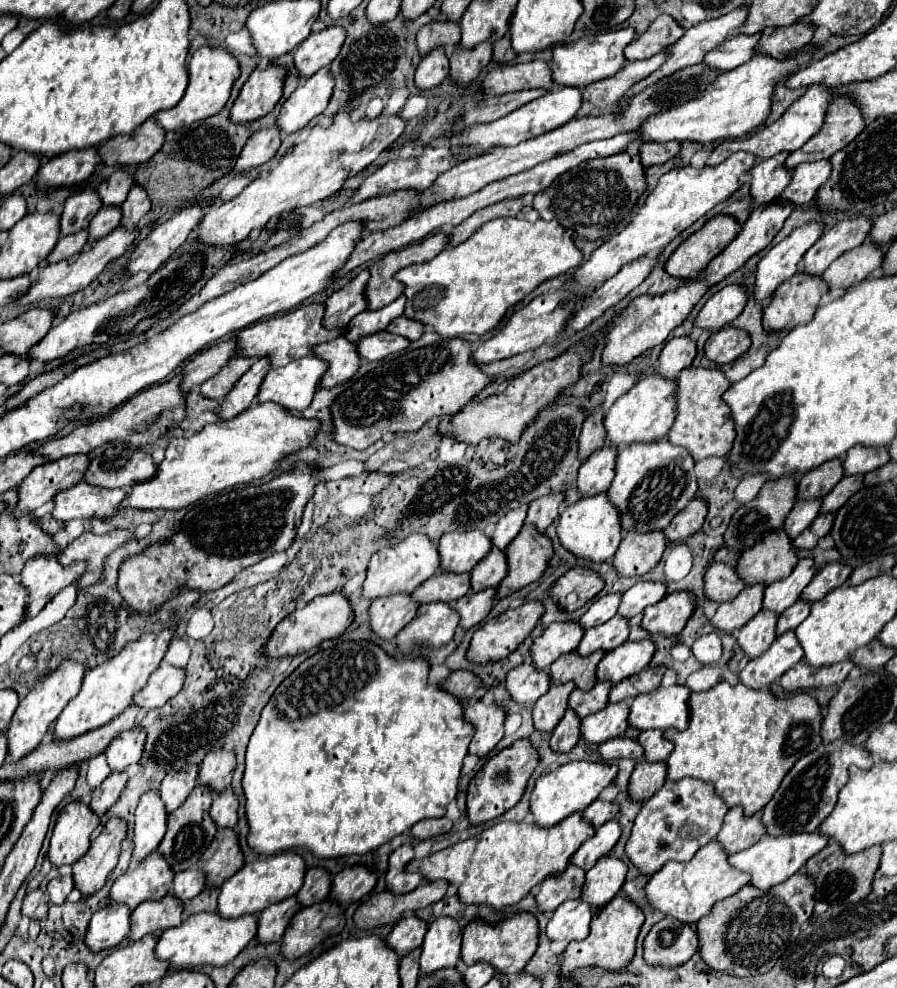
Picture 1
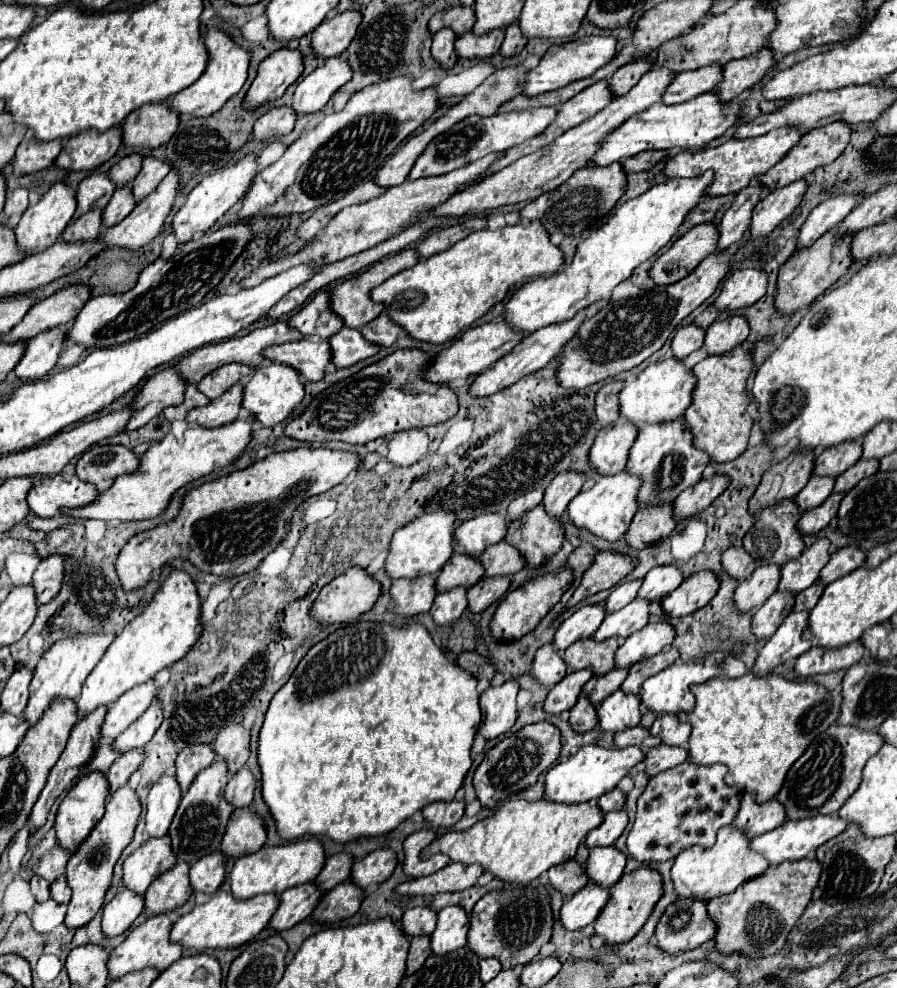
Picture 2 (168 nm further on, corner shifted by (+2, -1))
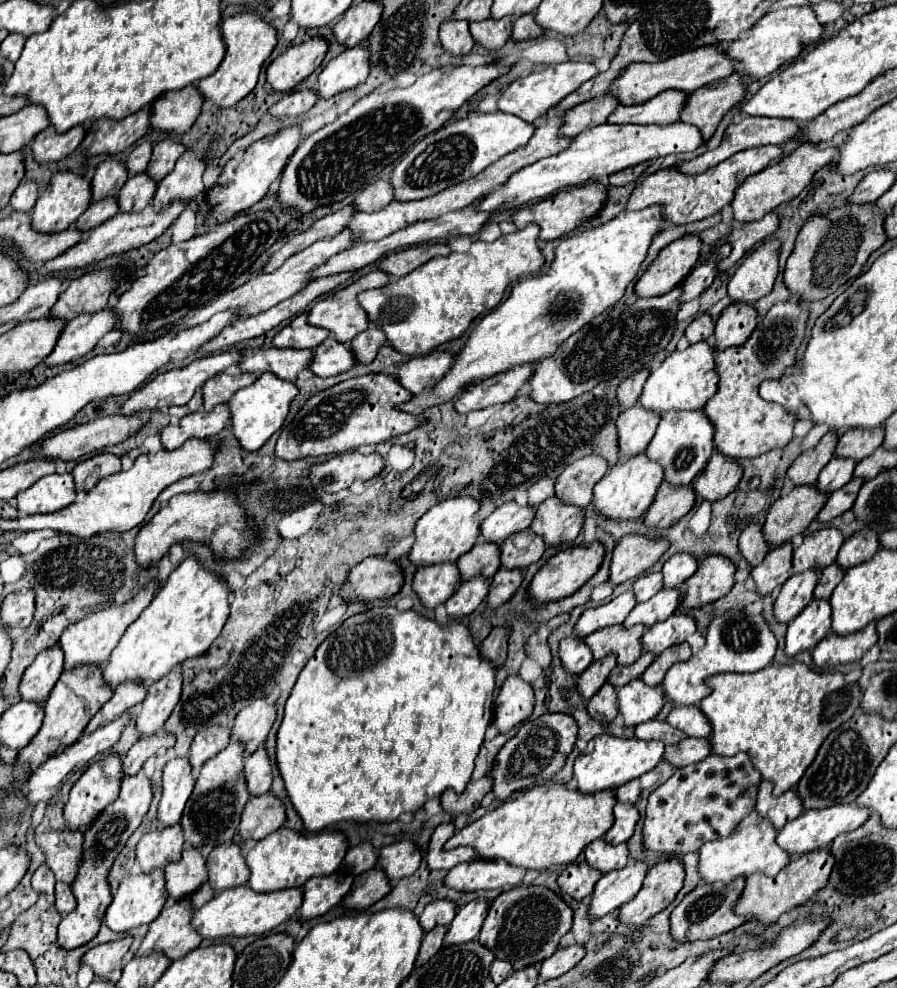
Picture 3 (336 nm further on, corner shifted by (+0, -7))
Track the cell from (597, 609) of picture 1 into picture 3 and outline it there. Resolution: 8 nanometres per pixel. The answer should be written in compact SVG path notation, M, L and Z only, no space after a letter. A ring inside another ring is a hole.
M662 572L640 576L634 582L634 598L636 598L636 602L646 602L660 590L662 590Z

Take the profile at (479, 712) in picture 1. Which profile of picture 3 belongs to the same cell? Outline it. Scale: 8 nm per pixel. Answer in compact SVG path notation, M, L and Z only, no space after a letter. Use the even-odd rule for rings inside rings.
M510 676L504 680L496 706L494 706L494 726L500 734L512 730L520 722L528 720L534 708L534 690L528 682L518 676Z

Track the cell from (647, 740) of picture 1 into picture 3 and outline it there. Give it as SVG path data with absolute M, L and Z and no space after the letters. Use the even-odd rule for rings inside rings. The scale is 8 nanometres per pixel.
M698 706L674 708L668 714L666 722L684 732L688 738L708 738L708 722L704 722L704 716L700 714Z

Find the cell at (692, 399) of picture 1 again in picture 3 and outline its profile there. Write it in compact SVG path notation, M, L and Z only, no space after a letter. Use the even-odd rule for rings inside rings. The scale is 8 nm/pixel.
M798 300L778 302L756 326L752 336L742 346L726 348L716 354L716 374L718 374L718 390L706 402L704 414L716 428L714 446L716 450L732 460L754 458L772 448L786 446L792 438L794 420L782 406L764 402L758 396L758 384L764 378L780 378L788 366L796 360L796 350L804 338L804 328L808 320L808 310L800 306Z

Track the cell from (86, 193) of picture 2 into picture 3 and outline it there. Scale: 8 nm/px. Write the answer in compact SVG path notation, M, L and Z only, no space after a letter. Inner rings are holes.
M106 158L98 164L96 174L92 178L92 200L98 202L108 196L116 196L126 182L128 172L124 170L124 164L116 158Z

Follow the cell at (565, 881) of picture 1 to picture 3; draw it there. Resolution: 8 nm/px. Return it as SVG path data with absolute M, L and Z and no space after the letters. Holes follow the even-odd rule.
M586 862L584 864L568 864L560 876L558 876L558 886L562 892L572 896L574 900L584 900L592 894L592 886L600 880L600 872L592 870Z

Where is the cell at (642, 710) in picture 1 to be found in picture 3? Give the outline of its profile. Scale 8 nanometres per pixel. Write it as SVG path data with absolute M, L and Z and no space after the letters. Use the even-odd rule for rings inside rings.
M730 610L728 614L712 620L706 634L706 646L690 660L674 664L666 672L660 686L666 694L666 700L670 700L674 706L696 706L702 698L708 696L708 686L704 684L706 678L726 672L758 672L772 662L774 652L776 638L760 614L744 616L744 610Z

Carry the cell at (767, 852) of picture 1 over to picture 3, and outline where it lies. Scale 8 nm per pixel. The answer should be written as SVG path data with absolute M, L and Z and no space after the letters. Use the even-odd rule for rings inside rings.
M846 804L846 806L830 806L828 810L806 810L802 812L796 820L788 822L776 836L776 844L788 852L790 858L798 858L802 854L814 852L814 850L822 850L828 848L832 844L832 840L840 834L852 832L858 826L862 826L868 820L868 810L860 810L856 804Z

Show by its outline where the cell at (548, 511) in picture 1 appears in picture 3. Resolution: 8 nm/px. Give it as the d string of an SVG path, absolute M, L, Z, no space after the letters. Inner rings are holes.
M588 456L572 462L556 480L556 498L574 506L588 506L592 500L592 488L608 472L604 458Z

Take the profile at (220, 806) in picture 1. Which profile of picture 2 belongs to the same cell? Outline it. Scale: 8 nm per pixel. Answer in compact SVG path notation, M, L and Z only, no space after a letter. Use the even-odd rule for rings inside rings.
M242 766L230 780L228 780L228 786L226 786L226 800L232 802L236 808L242 808L242 806L248 806L254 798L254 792L256 792L256 778L252 776L252 772Z

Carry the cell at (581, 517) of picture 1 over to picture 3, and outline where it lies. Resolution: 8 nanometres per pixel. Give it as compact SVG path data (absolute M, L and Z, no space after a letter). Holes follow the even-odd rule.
M638 454L630 460L624 460L622 464L616 464L608 470L608 474L594 486L594 510L610 520L638 520L648 506L652 504L652 498L662 482L664 472L660 470L658 462L648 462L644 454Z

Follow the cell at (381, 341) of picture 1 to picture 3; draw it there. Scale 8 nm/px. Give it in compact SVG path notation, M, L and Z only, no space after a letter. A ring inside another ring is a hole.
M326 338L316 350L310 370L320 378L338 376L350 370L356 364L356 356L348 344L338 342L336 338Z

